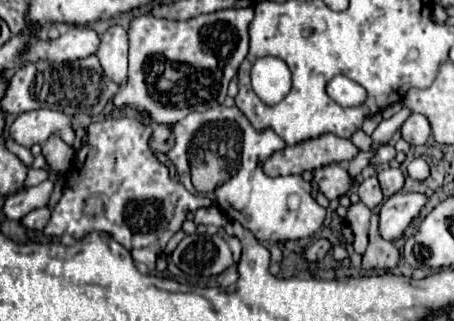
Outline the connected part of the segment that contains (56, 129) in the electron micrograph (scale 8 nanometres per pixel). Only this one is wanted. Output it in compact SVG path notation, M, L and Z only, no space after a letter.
M41 108L33 112L23 112L11 126L13 140L25 148L31 148L33 144L43 144L53 134L61 136L69 146L73 144L73 124L63 112L57 110Z

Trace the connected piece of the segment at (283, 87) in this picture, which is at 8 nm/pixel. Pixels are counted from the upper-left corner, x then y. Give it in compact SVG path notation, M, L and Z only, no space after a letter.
M265 56L257 60L250 77L253 91L267 105L275 105L289 94L291 72L281 58Z

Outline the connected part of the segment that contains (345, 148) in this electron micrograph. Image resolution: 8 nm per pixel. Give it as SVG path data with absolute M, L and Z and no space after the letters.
M323 134L319 138L283 148L281 152L273 154L263 164L263 168L269 176L303 174L307 170L317 170L333 162L351 162L357 152L359 148L351 140L339 138L335 134Z

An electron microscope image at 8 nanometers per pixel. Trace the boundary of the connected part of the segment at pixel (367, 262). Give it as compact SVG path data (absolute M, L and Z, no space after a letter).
M373 226L373 230L369 232L369 246L363 254L363 268L365 270L369 268L391 270L397 266L397 260L399 260L399 250L393 246L393 242L383 240Z

